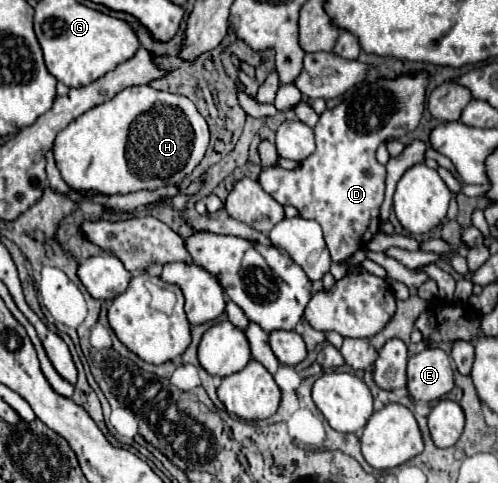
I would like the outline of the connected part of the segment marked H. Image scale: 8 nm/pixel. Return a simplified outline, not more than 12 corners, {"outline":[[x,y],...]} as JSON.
{"outline":[[127,87],[55,139],[73,189],[181,181],[209,129],[193,101]]}

